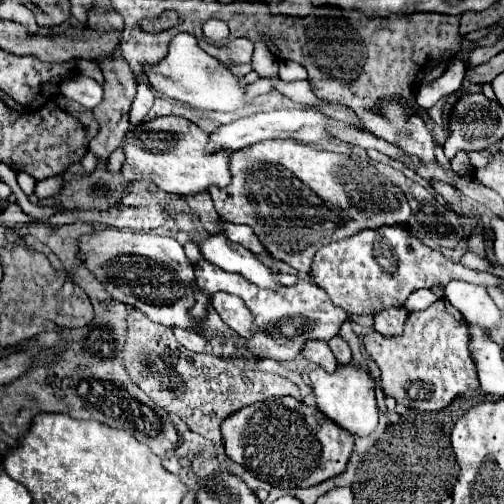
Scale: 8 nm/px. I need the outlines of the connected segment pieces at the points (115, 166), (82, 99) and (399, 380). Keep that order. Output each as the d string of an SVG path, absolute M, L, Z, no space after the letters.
M120 147L120 149L117 149L110 155L106 170L110 171L110 173L119 173L121 171L123 163L124 153L122 147Z
M78 75L72 81L62 81L60 93L76 103L82 103L86 109L94 109L102 101L102 87L84 75Z
M438 299L424 311L412 311L404 323L402 335L384 337L382 333L372 331L362 343L380 367L384 393L392 395L396 403L404 407L418 411L442 411L458 395L480 387L468 349L468 323L448 299Z

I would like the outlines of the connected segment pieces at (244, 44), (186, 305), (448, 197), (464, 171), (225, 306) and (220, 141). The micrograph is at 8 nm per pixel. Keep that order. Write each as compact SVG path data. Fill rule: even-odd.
M202 39L200 41L200 47L216 57L220 63L224 65L240 65L240 63L248 63L248 59L252 57L252 51L254 51L254 45L248 41L248 39L236 39L236 41L228 41L220 47L212 45L208 39Z
M104 229L82 235L78 247L86 269L104 285L110 297L142 311L154 323L182 329L192 327L188 309L194 305L194 291L190 287L194 267L176 239L152 233Z
M436 181L432 183L432 187L436 189L438 195L444 197L444 201L446 201L454 211L460 211L460 201L458 201L458 197L456 197L456 189L454 189L454 187L444 185L444 183L436 183Z
M458 151L456 157L450 161L450 165L452 165L452 169L454 169L458 175L472 175L472 173L474 173L474 167L472 167L466 151Z
M216 293L216 297L212 297L212 305L230 329L234 329L242 337L252 337L256 327L252 323L248 307L242 305L238 297L232 297L228 293Z
M296 107L296 109L280 109L280 111L268 111L268 113L258 113L250 117L242 117L238 121L232 121L228 125L220 125L220 129L214 129L210 133L210 141L206 145L206 153L216 153L216 151L236 151L246 145L254 145L258 141L266 139L294 139L300 143L318 143L324 139L336 141L332 135L326 131L326 121L330 117L318 111L316 107Z

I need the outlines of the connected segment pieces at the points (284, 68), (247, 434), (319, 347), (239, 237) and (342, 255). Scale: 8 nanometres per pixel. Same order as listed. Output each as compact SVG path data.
M284 61L284 63L280 63L280 79L282 81L306 79L306 69L294 61Z
M276 397L246 405L230 413L222 423L226 455L248 469L260 481L280 489L312 487L346 469L354 437L330 421L318 407L294 397Z
M318 339L306 341L306 345L304 345L304 349L302 349L302 355L304 355L308 361L312 361L312 363L320 365L322 369L326 369L328 373L336 371L336 367L338 367L334 353L330 351L328 343L324 343L324 341L318 341Z
M222 221L220 233L222 233L226 239L230 239L230 241L242 245L244 249L248 249L248 251L252 251L252 253L254 253L254 249L262 249L260 241L254 237L252 229L246 227L246 225L234 225L234 223Z
M402 223L386 225L378 229L360 231L348 239L330 243L316 251L312 269L312 281L328 293L336 307L342 307L346 313L374 315L386 307L402 307L410 293L422 287L444 287L452 279L464 279L472 283L500 285L502 279L490 273L480 273L446 259L440 251L426 247L420 239L410 235L408 227Z

